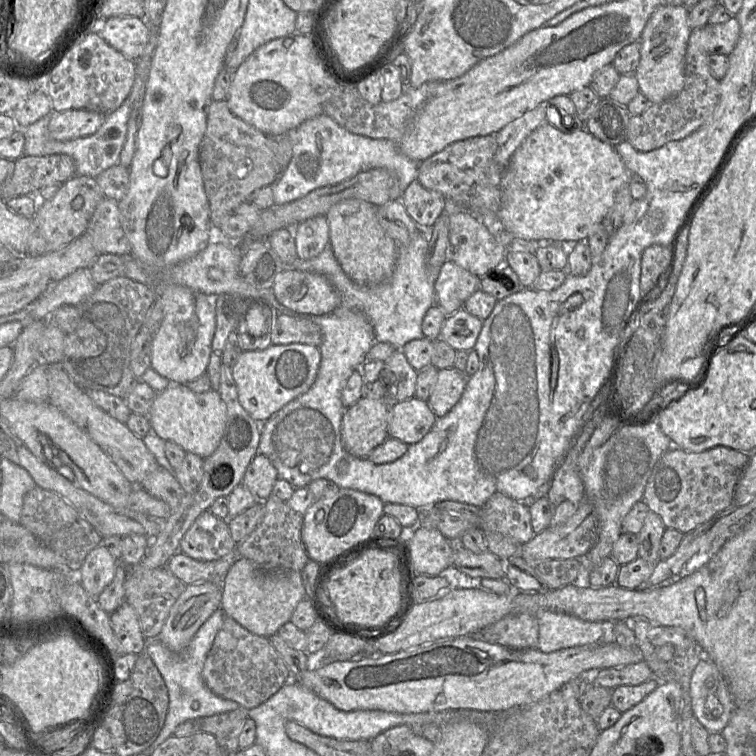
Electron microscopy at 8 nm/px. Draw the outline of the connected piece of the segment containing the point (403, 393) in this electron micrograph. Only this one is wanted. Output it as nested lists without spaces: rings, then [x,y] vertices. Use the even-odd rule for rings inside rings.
[[[401,349],[384,361],[384,368],[380,373],[380,380],[386,387],[387,397],[391,402],[404,401],[415,396],[416,371],[407,361]]]

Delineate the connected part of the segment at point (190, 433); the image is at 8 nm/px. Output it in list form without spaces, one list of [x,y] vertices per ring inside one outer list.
[[[171,384],[165,390],[157,393],[148,414],[151,428],[164,441],[174,442],[186,453],[193,453],[205,459],[218,448],[226,426],[226,406],[218,391],[210,390],[205,393],[195,393],[182,384]]]

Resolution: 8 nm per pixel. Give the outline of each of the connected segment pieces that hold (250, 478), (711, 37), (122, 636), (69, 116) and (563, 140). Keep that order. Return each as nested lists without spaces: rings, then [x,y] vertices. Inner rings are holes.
[[[258,453],[247,467],[242,484],[250,490],[257,501],[266,501],[272,494],[278,472],[270,460]]]
[[[733,16],[721,24],[707,24],[701,29],[701,44],[708,54],[729,55],[740,36],[740,24]]]
[[[123,601],[120,607],[109,615],[109,619],[122,654],[139,655],[144,652],[146,639],[131,605]]]
[[[87,109],[52,111],[50,115],[49,134],[52,139],[57,141],[90,136],[101,127],[107,116]]]
[[[546,121],[533,131],[515,150],[503,171],[500,184],[501,207],[498,212],[498,218],[504,229],[523,239],[538,240],[544,243],[559,243],[569,246],[578,241],[586,241],[589,235],[602,223],[603,218],[612,207],[618,189],[624,182],[630,182],[630,173],[634,172],[630,172],[625,167],[621,157],[615,150],[615,146],[599,140],[585,128],[574,132],[563,132]]]

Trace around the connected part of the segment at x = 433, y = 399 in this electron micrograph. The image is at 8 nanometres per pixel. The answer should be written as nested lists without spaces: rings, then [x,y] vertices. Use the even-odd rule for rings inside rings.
[[[456,368],[438,370],[428,403],[437,418],[445,416],[460,400],[466,383],[465,373]]]

